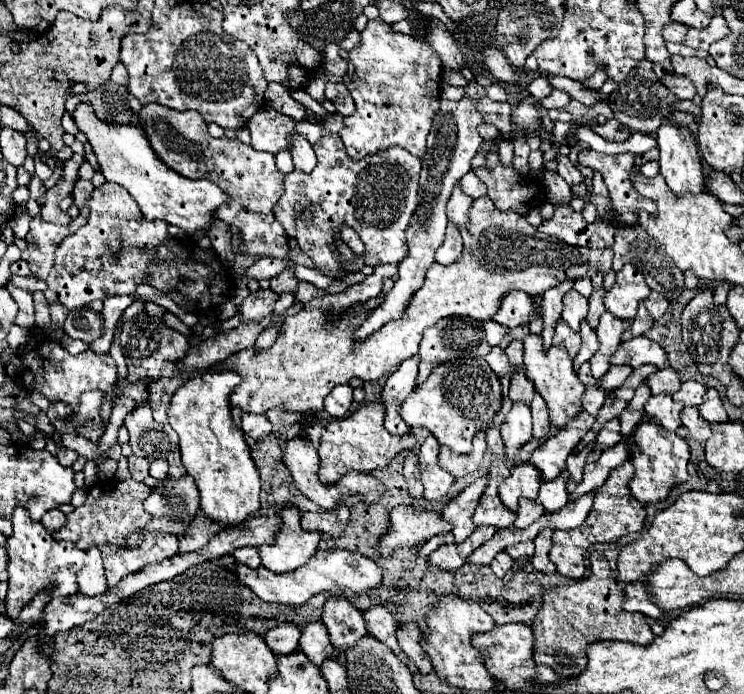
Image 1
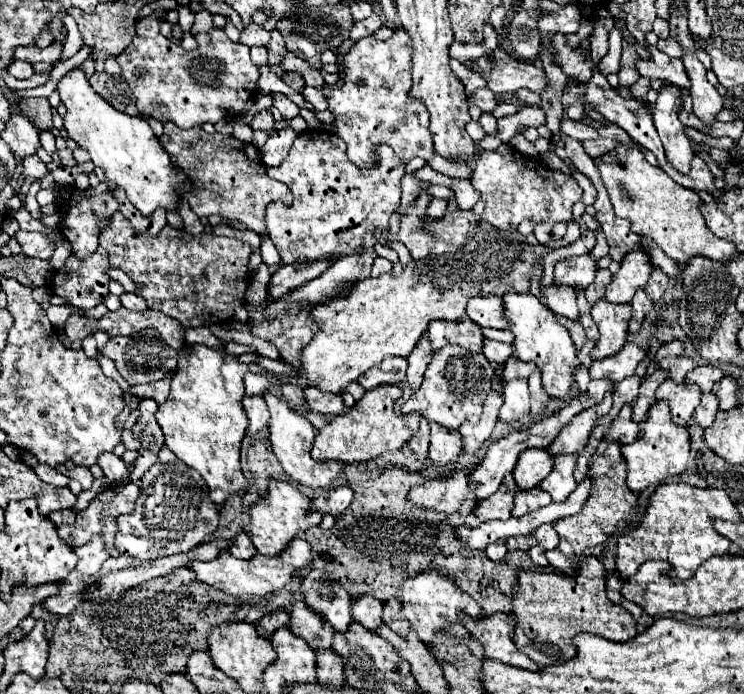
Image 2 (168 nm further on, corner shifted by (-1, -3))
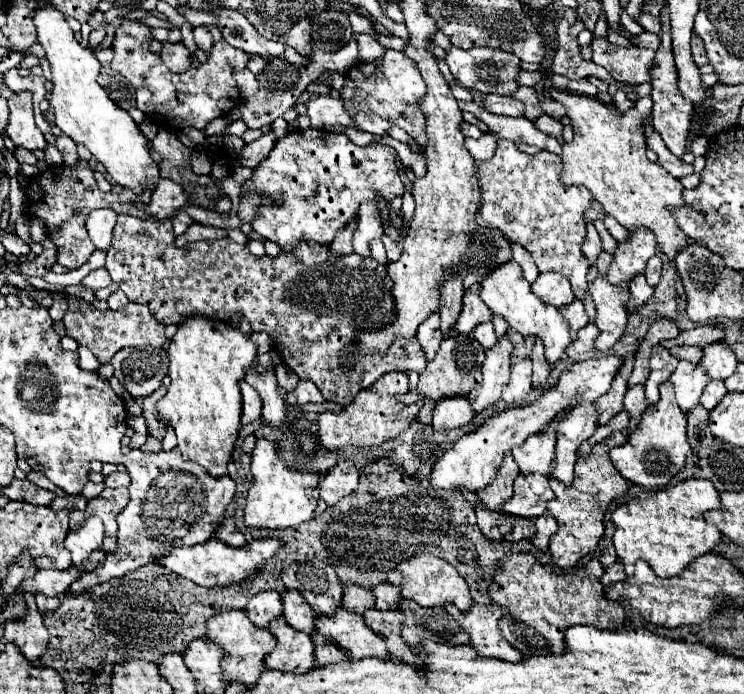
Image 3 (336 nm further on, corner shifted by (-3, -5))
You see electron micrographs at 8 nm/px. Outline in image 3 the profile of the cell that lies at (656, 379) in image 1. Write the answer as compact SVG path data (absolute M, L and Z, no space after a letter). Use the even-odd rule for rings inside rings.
M679 345L679 347L673 347L671 353L677 359L687 359L691 363L699 363L701 355L703 355L703 349L701 347L693 347L693 345Z

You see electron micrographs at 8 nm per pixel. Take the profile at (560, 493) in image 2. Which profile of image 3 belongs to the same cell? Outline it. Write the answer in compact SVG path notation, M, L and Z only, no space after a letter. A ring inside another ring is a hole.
M593 403L577 405L563 413L557 425L557 465L553 477L569 485L573 481L575 453L583 441L587 441L597 427L597 407Z

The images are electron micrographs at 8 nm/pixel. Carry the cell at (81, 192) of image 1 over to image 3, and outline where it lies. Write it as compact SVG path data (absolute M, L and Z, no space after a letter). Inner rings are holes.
M55 135L53 137L53 141L55 141L55 145L57 145L57 149L61 151L61 155L63 155L63 163L65 165L75 165L77 163L77 146L67 135Z

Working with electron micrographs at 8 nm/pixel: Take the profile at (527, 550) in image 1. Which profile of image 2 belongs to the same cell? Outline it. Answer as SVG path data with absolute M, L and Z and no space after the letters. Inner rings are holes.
M533 535L509 537L509 539L507 539L507 549L509 549L509 551L529 551L535 543L537 543L537 541L535 541Z

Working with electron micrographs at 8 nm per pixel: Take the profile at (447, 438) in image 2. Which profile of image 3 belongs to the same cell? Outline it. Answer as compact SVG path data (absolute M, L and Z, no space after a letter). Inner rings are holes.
M453 395L441 399L433 411L433 429L457 429L467 427L473 419L473 409L467 395Z

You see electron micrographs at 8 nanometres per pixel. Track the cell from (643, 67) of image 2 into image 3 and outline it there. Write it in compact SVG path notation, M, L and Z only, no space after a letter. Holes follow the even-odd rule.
M593 37L593 63L605 67L613 79L629 85L649 83L649 67L655 51L637 47L613 47L607 39Z

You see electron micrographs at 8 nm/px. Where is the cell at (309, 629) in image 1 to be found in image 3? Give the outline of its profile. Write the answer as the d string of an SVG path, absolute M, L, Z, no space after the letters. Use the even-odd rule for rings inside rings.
M287 589L283 595L283 617L297 631L303 631L309 635L315 631L317 617L315 617L313 609L305 603L303 595L295 589Z

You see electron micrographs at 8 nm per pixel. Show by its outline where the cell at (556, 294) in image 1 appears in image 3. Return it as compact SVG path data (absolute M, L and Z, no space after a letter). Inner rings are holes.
M587 221L587 237L583 241L583 255L589 259L589 263L593 263L597 259L597 255L601 253L601 237L593 225L593 221Z

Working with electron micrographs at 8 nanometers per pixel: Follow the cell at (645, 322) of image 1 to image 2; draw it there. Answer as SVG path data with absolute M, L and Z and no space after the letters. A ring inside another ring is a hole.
M639 289L631 301L631 307L633 307L633 319L637 319L637 323L643 323L645 315L653 309L653 301L645 295L643 289Z

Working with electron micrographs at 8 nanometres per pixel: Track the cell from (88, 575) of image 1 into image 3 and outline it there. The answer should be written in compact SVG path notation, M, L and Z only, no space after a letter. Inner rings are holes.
M87 517L75 529L69 529L65 535L65 545L71 553L73 565L83 567L89 555L103 545L103 523L97 517Z

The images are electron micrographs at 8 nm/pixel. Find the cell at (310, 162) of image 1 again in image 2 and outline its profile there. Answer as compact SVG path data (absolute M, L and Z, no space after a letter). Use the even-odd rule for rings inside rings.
M273 93L273 97L275 97L275 103L273 103L273 105L281 111L281 115L283 115L285 121L291 121L293 117L299 115L299 107L297 107L293 101L289 101L285 95L281 95L281 93Z

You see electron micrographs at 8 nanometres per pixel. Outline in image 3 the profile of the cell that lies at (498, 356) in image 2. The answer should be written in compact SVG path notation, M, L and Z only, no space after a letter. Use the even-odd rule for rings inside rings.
M489 321L489 323L479 323L477 327L473 327L473 337L485 347L485 349L489 349L489 347L493 347L493 343L497 343L497 335L495 335L495 331L493 331L493 323Z

